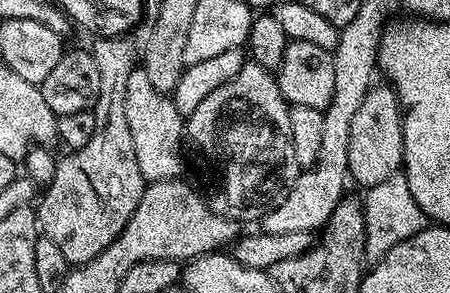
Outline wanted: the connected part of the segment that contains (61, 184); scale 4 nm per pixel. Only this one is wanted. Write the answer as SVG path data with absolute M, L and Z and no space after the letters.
M101 36L96 41L91 46L95 69L99 72L99 96L92 108L95 136L91 136L91 141L85 147L66 153L66 158L58 161L55 176L42 193L45 195L41 198L41 206L36 207L40 233L62 250L73 268L86 266L95 260L121 235L147 185L135 160L135 140L131 140L131 127L127 124L127 80L131 80L131 72L135 69L133 50L121 36Z

